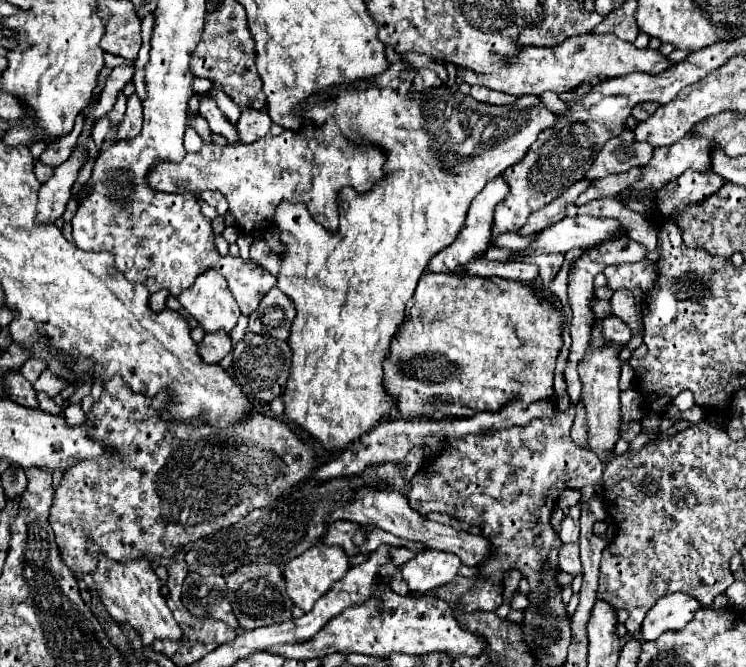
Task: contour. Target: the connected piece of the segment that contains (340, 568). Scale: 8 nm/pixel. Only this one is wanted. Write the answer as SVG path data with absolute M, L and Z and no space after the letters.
M318 543L314 545L312 549L304 551L302 555L298 555L296 559L288 561L284 571L282 571L282 577L286 581L286 593L288 597L292 599L292 603L296 607L300 607L302 611L310 611L312 605L336 583L340 581L346 571L350 569L348 565L348 555L344 553L342 547L330 547L330 545L324 545L324 543Z

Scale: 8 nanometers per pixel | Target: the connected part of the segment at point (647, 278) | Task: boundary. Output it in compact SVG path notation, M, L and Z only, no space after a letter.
M638 261L638 263L622 263L622 265L610 265L604 269L604 275L608 279L610 289L642 289L644 293L650 293L658 275L656 275L656 263L650 261Z

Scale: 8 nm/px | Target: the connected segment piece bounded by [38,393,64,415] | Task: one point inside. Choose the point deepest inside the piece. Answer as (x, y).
(46, 403)

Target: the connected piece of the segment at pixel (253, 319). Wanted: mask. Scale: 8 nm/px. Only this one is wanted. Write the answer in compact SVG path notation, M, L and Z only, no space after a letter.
M274 287L264 295L258 309L250 315L248 331L276 339L288 339L294 317L296 311L292 301L280 289Z

